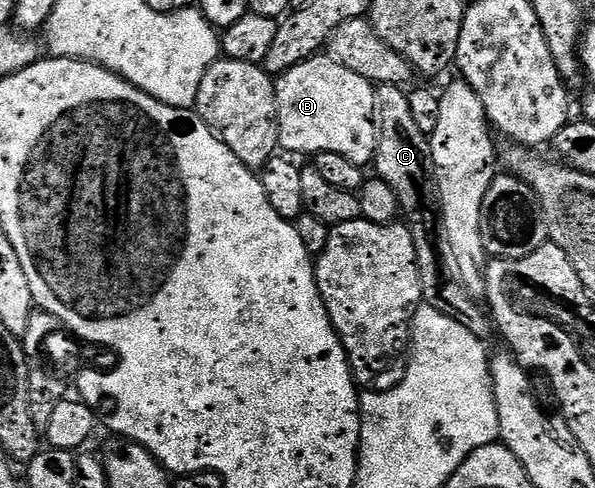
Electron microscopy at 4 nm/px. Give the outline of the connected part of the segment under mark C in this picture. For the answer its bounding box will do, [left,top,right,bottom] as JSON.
[372,85,492,339]

